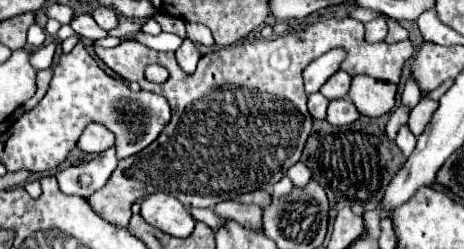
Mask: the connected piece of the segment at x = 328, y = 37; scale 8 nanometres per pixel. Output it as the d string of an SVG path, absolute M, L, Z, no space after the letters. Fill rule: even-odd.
M353 18L345 20L323 20L313 26L307 26L305 32L289 32L287 36L281 36L277 40L257 40L257 42L245 42L241 46L231 46L229 50L215 50L205 54L199 60L199 66L195 74L187 76L175 62L173 52L157 52L153 48L147 48L145 44L137 40L123 40L115 48L95 48L97 56L123 80L137 82L141 90L149 90L165 96L171 104L171 122L163 128L159 138L149 144L145 150L141 150L137 156L125 158L115 168L111 180L105 184L105 188L97 190L93 196L85 198L89 206L101 214L105 220L115 224L117 228L127 228L131 218L131 206L145 194L153 192L165 192L175 196L187 210L191 208L213 208L215 204L223 200L237 200L241 194L251 190L271 190L275 182L279 182L287 168L291 168L305 146L307 136L311 134L311 114L307 110L307 94L303 90L303 70L309 62L319 58L321 54L329 52L331 48L345 46L349 56L343 62L343 70L351 76L355 74L367 74L377 80L387 82L399 82L403 64L413 56L415 46L413 42L397 42L397 44L365 44L363 42L363 24ZM149 64L159 64L169 70L169 80L163 84L153 84L145 78L145 68Z

